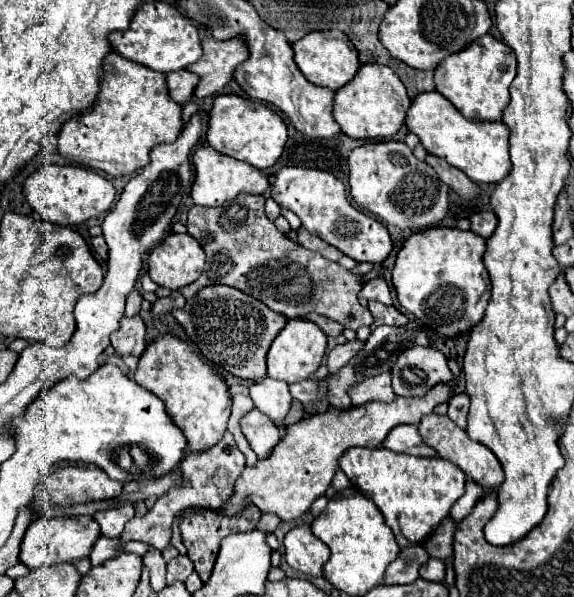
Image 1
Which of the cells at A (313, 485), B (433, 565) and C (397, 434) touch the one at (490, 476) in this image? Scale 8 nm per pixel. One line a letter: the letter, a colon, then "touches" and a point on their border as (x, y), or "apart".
A: touches (423, 416)
B: apart
C: touches (424, 442)

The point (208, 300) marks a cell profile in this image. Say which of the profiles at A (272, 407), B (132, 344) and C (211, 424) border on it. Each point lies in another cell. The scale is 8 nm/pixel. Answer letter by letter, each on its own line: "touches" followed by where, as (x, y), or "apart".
A: touches (258, 380)
B: apart
C: touches (198, 352)

